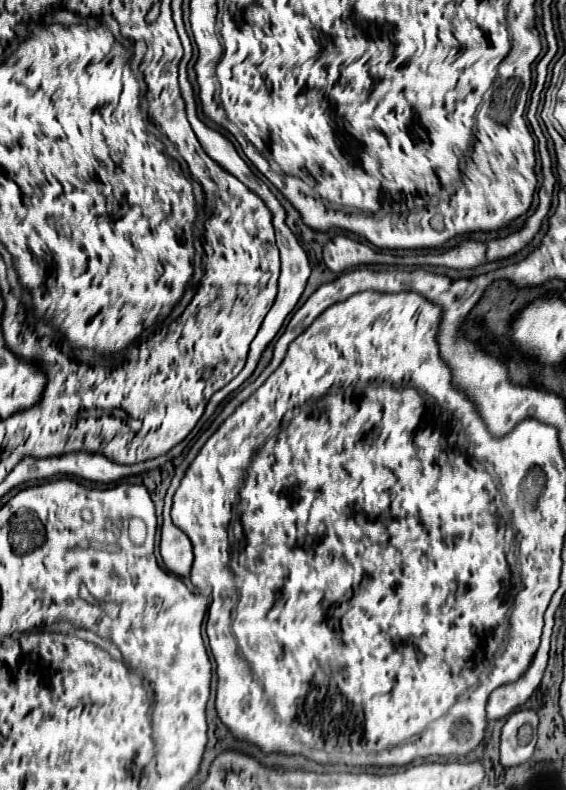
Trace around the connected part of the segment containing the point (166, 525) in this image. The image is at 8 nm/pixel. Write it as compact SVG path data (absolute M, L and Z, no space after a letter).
M175 482L167 492L165 498L165 508L163 508L163 526L161 526L161 558L163 564L169 572L187 578L191 572L191 564L193 564L193 548L191 542L187 538L187 534L183 530L179 530L169 516L169 506L171 506L171 492L175 490Z

